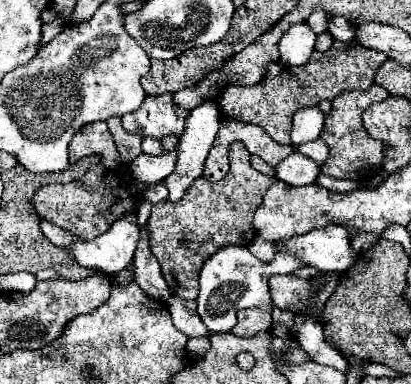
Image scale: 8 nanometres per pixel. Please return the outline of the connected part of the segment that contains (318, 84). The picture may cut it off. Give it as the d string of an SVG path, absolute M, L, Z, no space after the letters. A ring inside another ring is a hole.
M334 41L330 51L326 53L314 51L310 61L304 63L302 67L284 67L280 75L272 79L262 79L252 87L228 85L220 93L218 105L230 119L260 125L276 143L290 145L290 127L296 111L314 107L324 99L334 99L342 91L368 89L374 83L374 75L378 67L386 59L388 59L386 55L362 47L358 41L348 41L348 43Z

